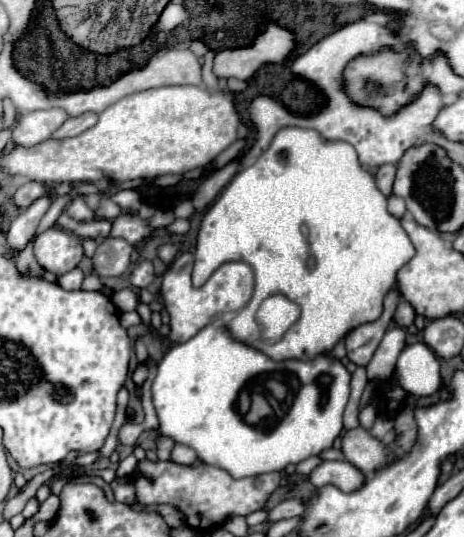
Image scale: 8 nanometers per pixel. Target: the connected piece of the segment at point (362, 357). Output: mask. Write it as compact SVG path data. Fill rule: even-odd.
M398 288L390 290L388 296L384 298L382 316L372 324L362 324L360 328L354 328L346 336L346 350L348 350L348 358L352 362L356 362L358 366L366 366L370 362L370 358L376 352L384 332L390 328L390 324L394 320L394 312L396 312L396 306L400 302L402 302L400 290Z

